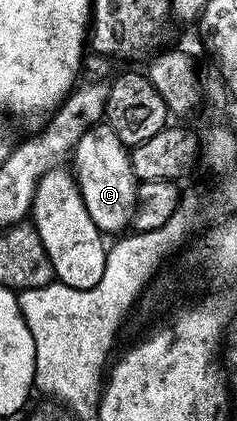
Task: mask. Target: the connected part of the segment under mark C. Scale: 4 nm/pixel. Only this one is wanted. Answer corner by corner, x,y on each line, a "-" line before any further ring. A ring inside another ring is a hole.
108,124
93,126
71,151
71,169
87,204
89,215
94,224
109,236
128,231
137,214
139,181
133,171
130,155
130,147
125,146
117,131

